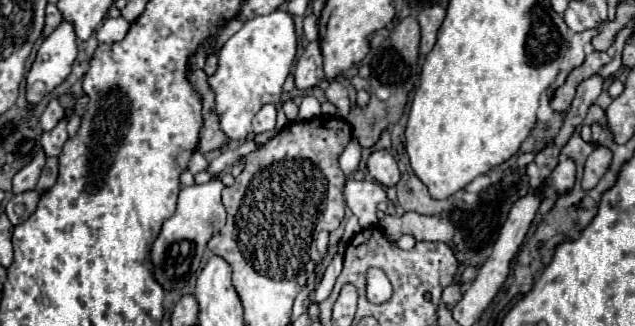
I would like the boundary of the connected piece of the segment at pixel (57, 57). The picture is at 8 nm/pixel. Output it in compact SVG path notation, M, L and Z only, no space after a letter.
M61 22L37 50L37 58L27 74L27 100L35 106L45 94L59 86L71 72L77 56L77 36L71 22Z

